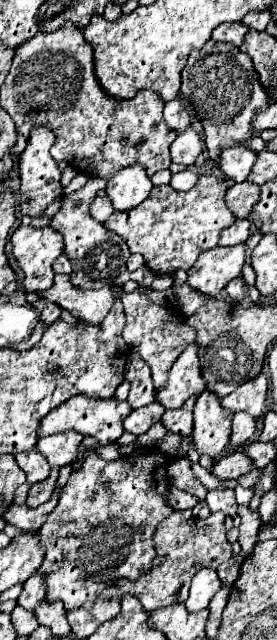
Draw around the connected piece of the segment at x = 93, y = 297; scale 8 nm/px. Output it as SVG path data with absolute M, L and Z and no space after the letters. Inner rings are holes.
M56 274L52 288L38 292L40 298L58 304L62 310L68 310L78 320L86 320L90 324L100 324L120 294L122 288L114 286L104 286L100 290L88 292L72 288L68 274Z

